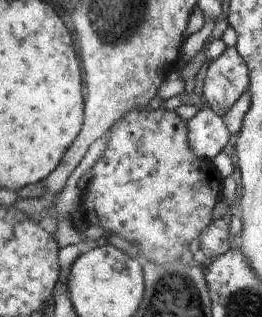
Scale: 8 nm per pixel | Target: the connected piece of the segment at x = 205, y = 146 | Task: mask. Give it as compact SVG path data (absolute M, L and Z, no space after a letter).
M204 103L196 114L187 121L188 146L198 160L214 159L222 150L227 150L230 132L226 129L224 120L214 114Z

